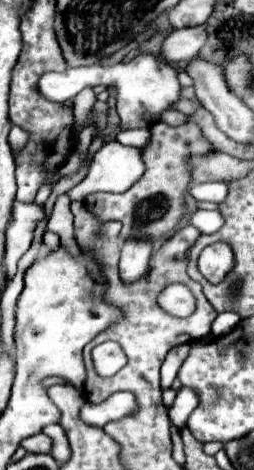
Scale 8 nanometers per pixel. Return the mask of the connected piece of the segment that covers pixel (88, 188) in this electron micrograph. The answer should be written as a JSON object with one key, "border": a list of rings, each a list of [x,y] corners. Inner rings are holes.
{"border":[[[117,140],[103,144],[93,156],[87,176],[67,194],[71,200],[83,200],[93,192],[125,192],[145,172],[141,148],[123,146]]]}

